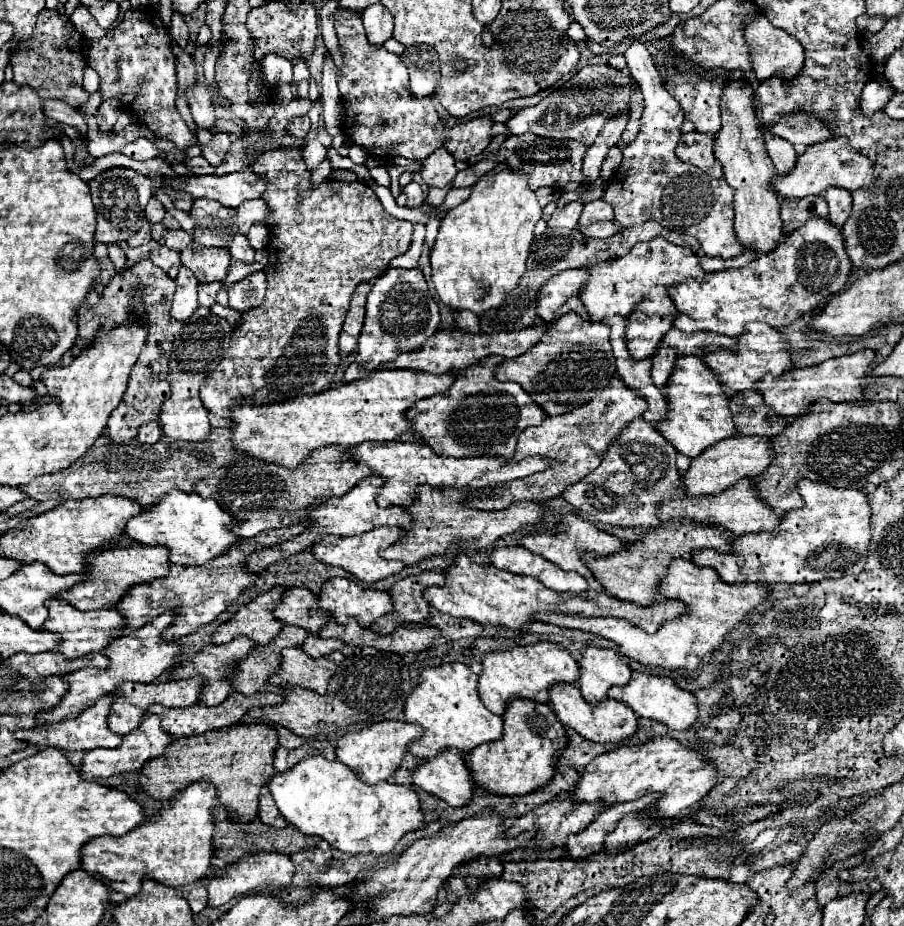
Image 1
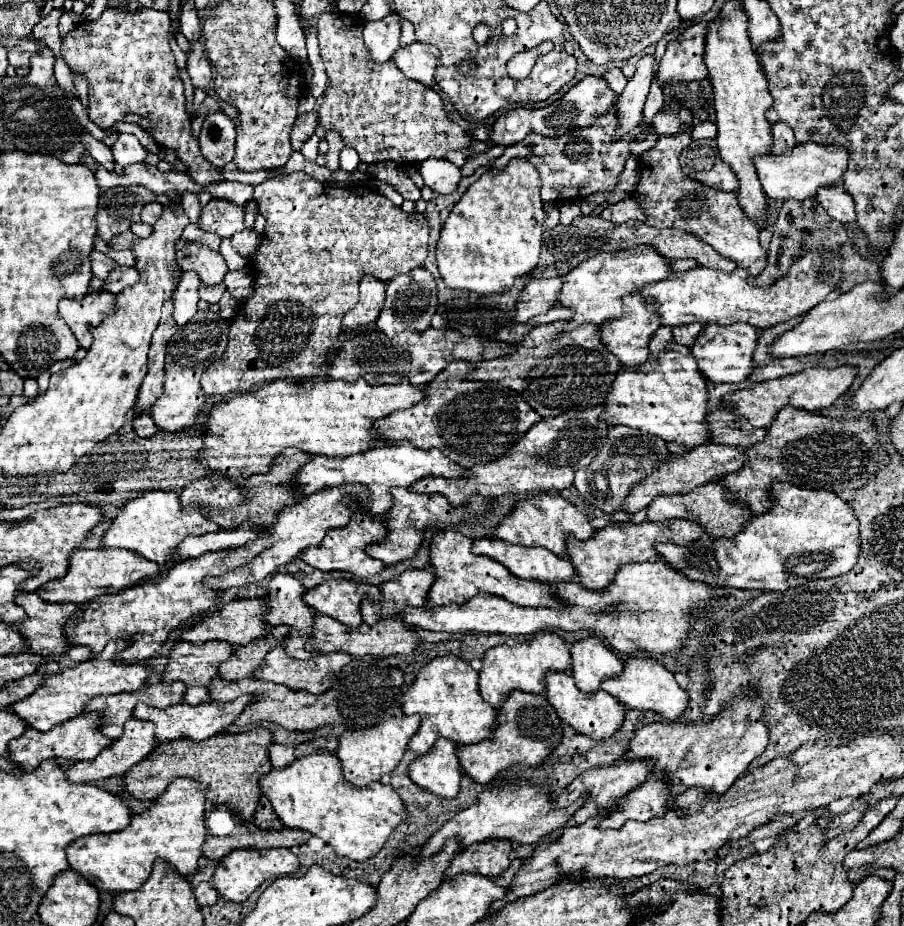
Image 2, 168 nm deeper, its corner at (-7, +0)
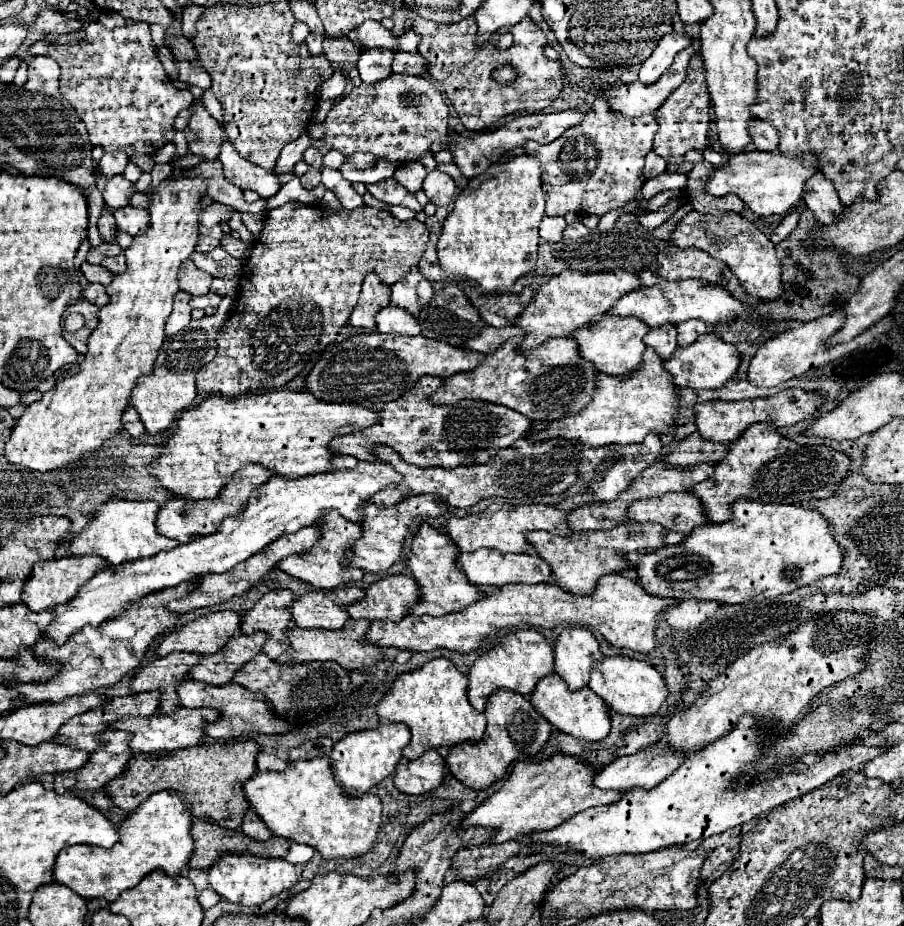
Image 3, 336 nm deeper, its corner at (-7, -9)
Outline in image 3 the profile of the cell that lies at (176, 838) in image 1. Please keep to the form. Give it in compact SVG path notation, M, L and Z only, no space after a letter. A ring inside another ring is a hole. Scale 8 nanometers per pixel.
M156 792L118 826L120 840L112 848L68 846L60 850L54 864L54 880L86 900L102 898L106 902L114 902L120 892L140 884L140 880L154 868L162 868L168 876L178 876L194 850L190 824L192 814L178 792Z

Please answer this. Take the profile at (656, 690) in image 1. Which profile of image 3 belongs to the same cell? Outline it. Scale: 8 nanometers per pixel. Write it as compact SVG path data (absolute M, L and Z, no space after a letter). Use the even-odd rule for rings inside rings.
M604 656L600 662L594 664L588 686L612 710L628 716L652 716L668 696L664 678L650 664L628 656Z

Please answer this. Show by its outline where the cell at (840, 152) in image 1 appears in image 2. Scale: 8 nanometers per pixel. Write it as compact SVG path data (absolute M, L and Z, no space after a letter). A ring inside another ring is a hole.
M798 143L788 155L766 155L754 159L760 183L764 193L770 199L796 199L804 201L808 197L816 197L816 191L820 187L830 185L842 185L844 173L848 169L848 151L838 149L832 145L818 145L818 143Z

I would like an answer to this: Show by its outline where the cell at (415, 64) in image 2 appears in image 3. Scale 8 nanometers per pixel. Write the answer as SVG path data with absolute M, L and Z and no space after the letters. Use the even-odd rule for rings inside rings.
M396 52L394 56L394 62L392 62L392 72L394 74L422 74L426 72L426 64L424 64L424 58L414 52L414 54L408 54L408 52Z

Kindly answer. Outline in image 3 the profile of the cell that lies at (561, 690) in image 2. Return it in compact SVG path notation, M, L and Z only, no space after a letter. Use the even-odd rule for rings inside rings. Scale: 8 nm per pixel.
M554 672L540 678L536 682L536 688L530 694L532 706L536 708L538 714L542 714L554 728L558 728L560 732L566 732L570 736L576 736L578 740L604 740L604 736L608 736L610 732L610 714L608 714L608 706L600 700L600 696L596 696L588 686L582 690L568 690L568 684L556 676Z

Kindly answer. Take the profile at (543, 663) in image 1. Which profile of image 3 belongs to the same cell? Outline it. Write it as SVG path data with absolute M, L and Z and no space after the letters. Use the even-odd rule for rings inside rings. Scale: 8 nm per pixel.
M516 630L506 634L498 644L492 644L470 668L468 672L468 700L480 712L480 702L488 698L494 690L508 688L522 696L532 694L532 688L542 676L552 672L552 646L550 642L536 630Z

